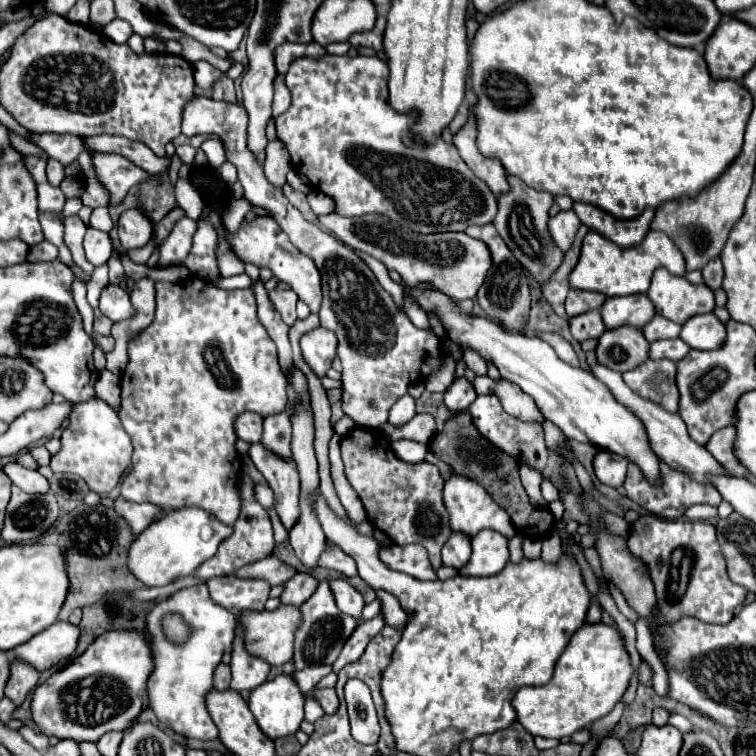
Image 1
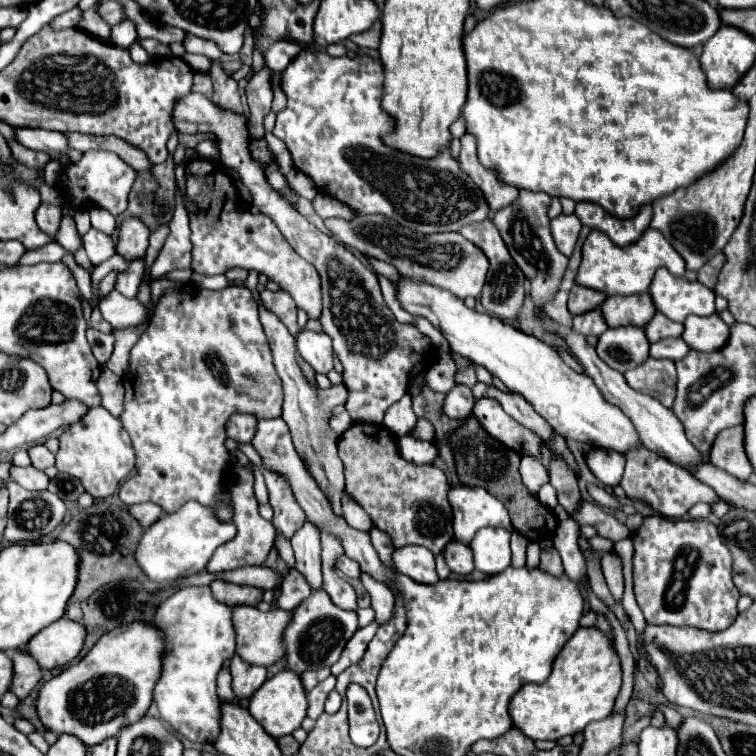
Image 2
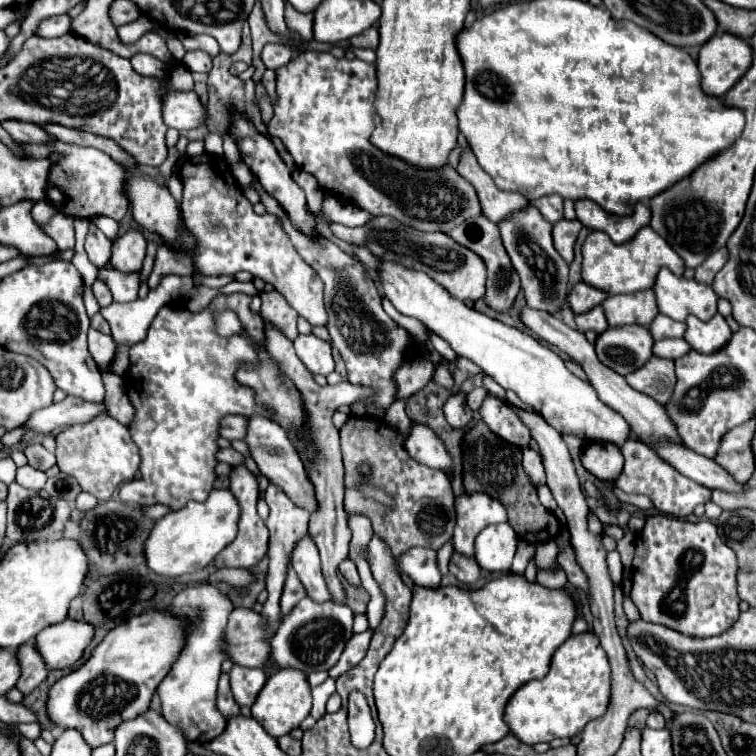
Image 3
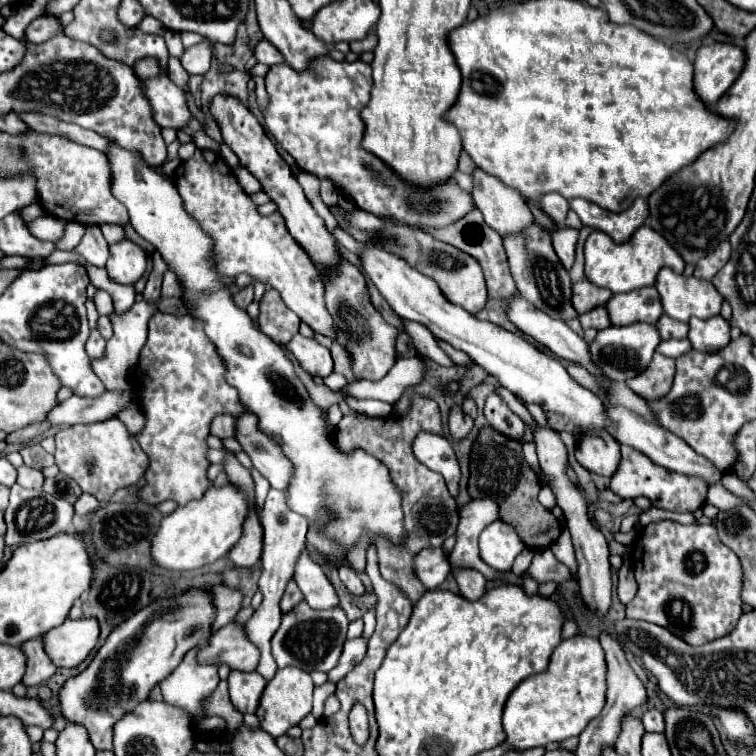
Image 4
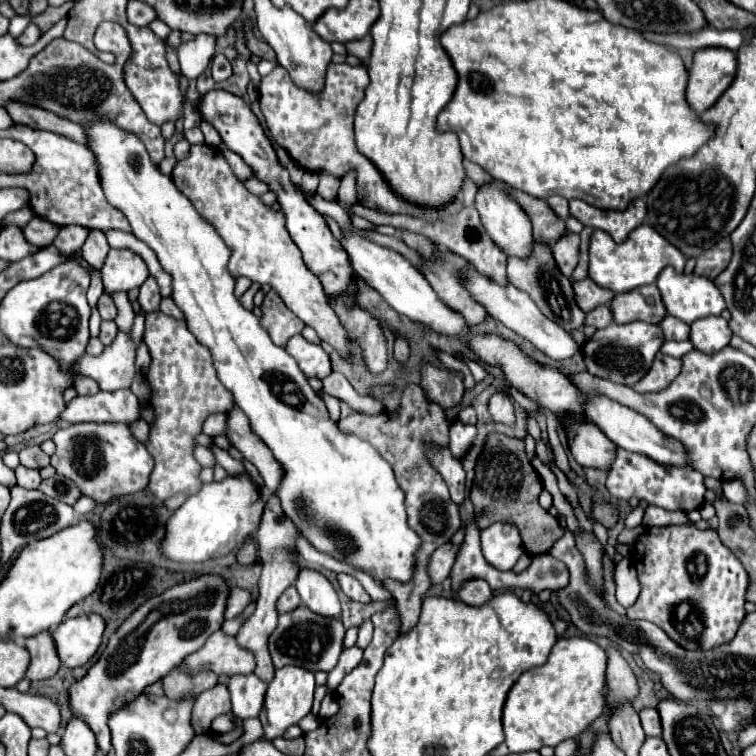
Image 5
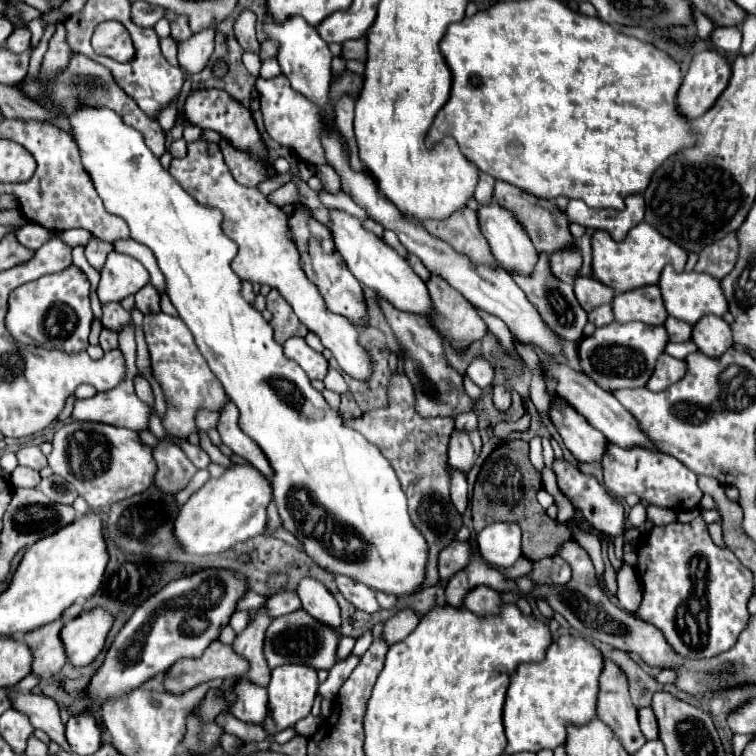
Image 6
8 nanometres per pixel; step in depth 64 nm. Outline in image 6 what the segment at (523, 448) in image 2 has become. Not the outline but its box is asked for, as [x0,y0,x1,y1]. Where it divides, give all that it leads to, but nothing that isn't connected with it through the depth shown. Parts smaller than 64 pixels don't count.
[492,384,512,412]

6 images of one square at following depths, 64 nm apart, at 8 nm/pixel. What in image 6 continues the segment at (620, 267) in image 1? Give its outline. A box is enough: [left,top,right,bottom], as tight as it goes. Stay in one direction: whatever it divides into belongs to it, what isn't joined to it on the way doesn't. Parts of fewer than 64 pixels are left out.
[592,222,686,292]

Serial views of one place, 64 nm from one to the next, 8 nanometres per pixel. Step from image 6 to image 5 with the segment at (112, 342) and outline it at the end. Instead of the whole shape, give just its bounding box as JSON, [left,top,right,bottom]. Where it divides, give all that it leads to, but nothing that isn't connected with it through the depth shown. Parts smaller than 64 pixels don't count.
[100,320,118,346]

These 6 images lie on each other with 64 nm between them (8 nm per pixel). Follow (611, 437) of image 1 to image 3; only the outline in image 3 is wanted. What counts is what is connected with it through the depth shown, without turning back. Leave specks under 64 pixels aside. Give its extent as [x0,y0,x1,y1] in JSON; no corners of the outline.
[378,258,638,446]

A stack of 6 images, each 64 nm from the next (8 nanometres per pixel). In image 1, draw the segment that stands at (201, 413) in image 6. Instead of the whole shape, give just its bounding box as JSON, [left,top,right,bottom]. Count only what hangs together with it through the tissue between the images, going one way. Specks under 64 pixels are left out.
[234,412,262,444]

